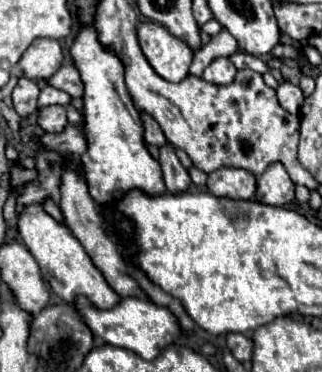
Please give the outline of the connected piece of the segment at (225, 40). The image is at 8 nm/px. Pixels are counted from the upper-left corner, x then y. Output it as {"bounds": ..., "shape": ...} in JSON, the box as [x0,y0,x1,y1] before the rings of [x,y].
{"bounds":[189,29,239,77],"shape":[[[223,29],[219,35],[211,37],[211,41],[209,41],[207,45],[203,45],[203,47],[195,53],[189,73],[195,75],[195,77],[201,77],[201,75],[203,75],[203,69],[205,69],[213,59],[217,59],[217,57],[229,57],[229,55],[233,55],[237,49],[239,49],[239,47],[237,47],[235,37],[233,37],[227,29]]]}

